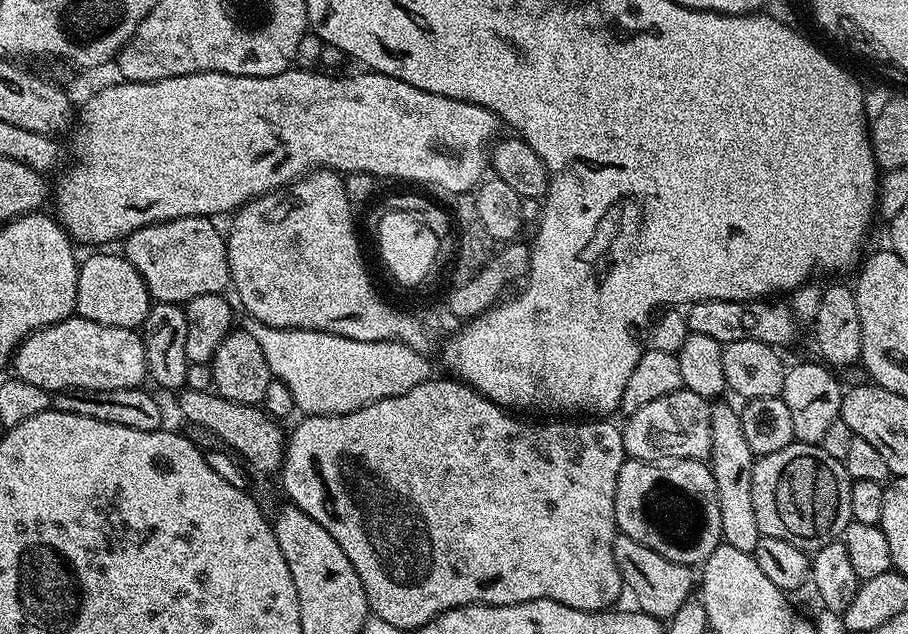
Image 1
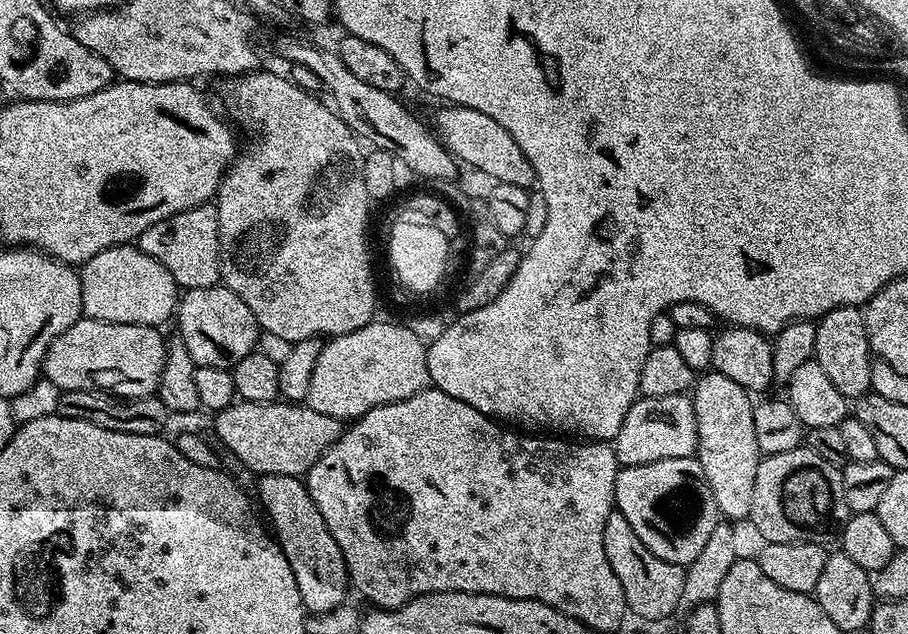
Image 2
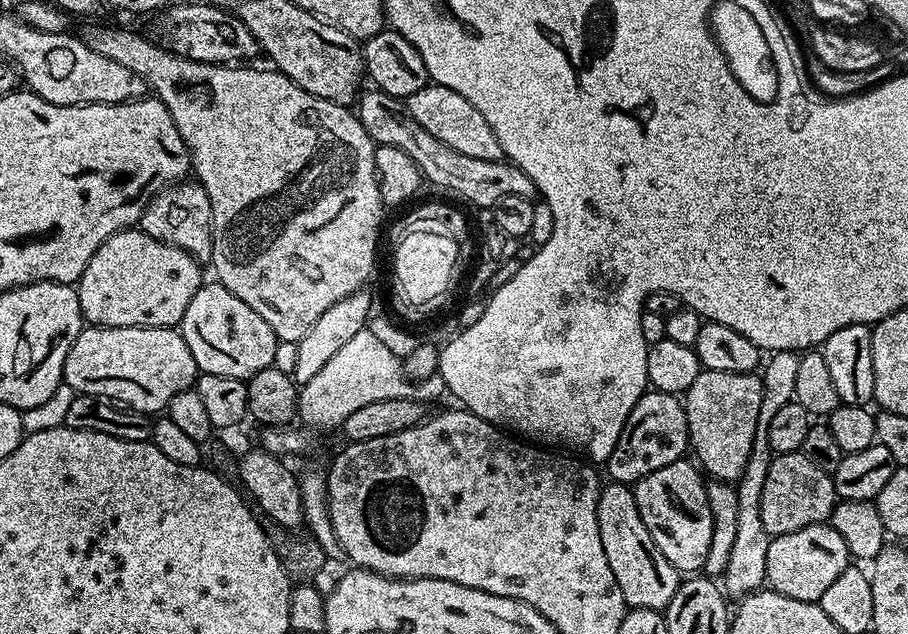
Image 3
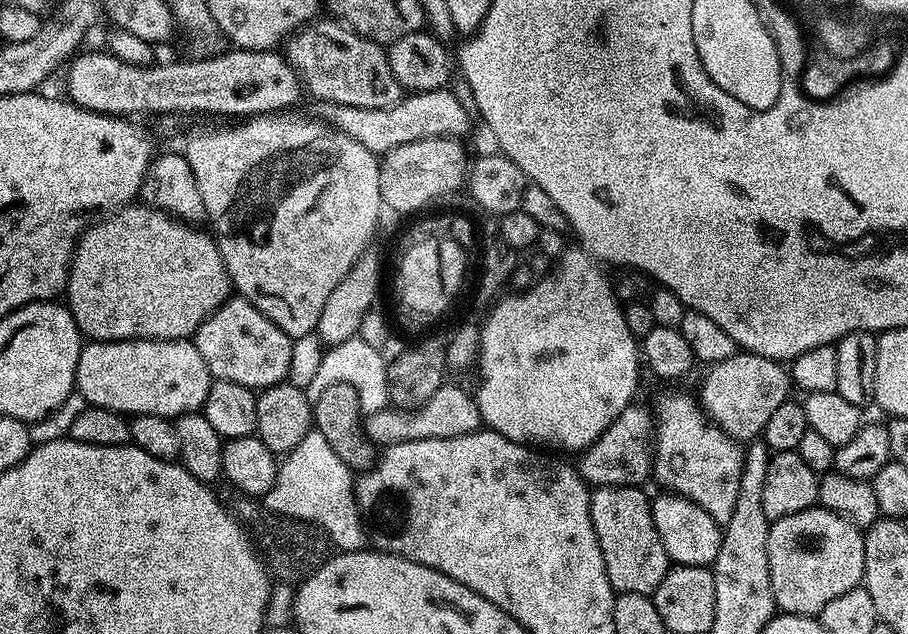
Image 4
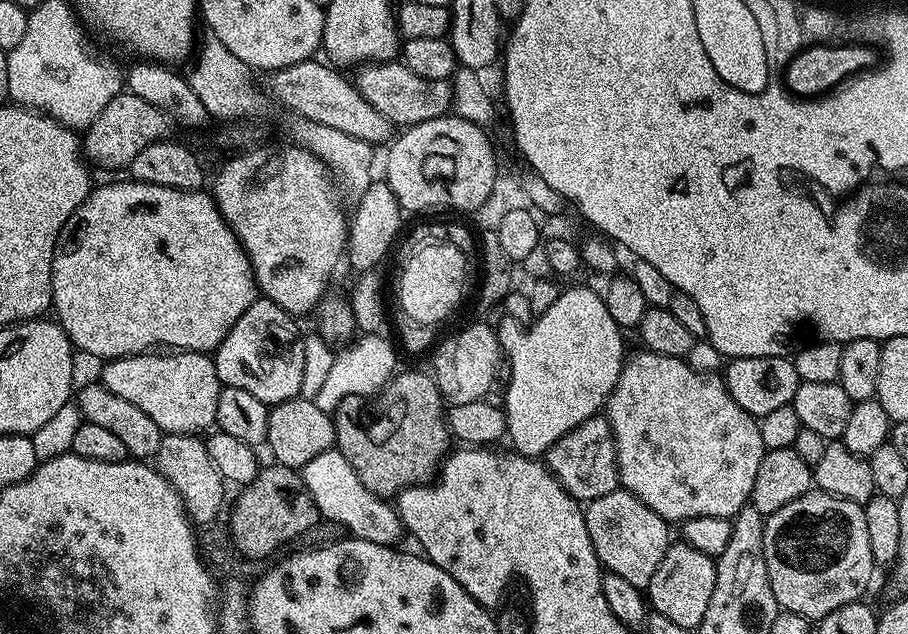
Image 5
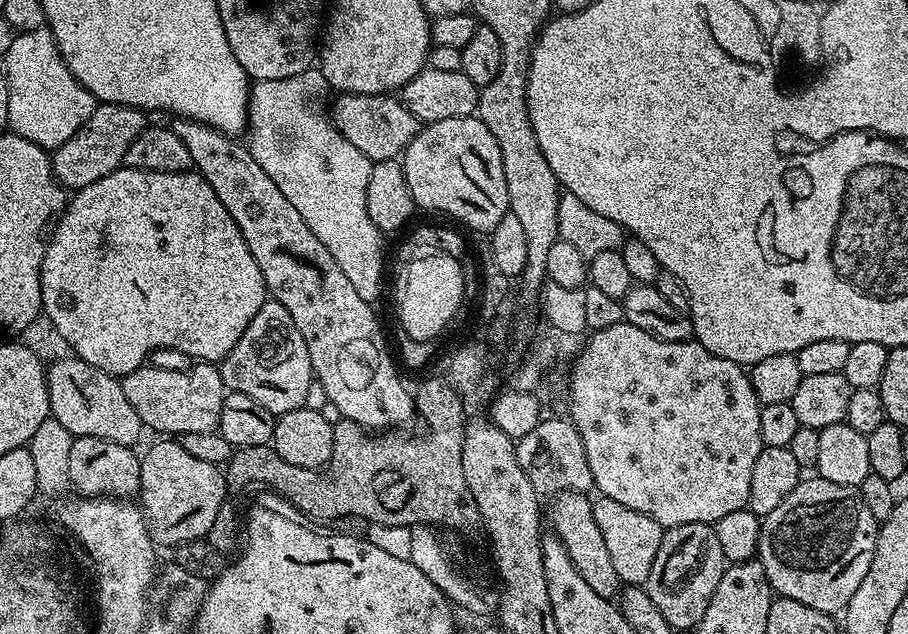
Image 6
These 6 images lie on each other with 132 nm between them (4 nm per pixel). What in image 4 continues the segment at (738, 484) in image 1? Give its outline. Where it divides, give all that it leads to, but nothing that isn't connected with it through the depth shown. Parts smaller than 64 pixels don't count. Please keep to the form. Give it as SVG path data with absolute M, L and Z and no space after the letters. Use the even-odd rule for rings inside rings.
M736 351L726 362L718 362L707 369L700 384L698 403L728 436L738 442L751 442L761 435L774 410L790 398L794 385L790 372L779 360L762 358L753 352Z

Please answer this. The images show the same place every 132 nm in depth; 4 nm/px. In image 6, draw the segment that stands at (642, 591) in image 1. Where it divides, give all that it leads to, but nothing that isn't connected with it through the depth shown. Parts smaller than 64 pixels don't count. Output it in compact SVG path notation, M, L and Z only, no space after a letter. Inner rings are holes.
M601 495L592 500L592 513L594 522L598 522L602 542L606 542L606 550L610 553L610 566L618 570L621 585L647 585L650 566L654 566L654 558L658 555L658 546L662 546L665 529L654 522L654 518L638 514L638 510L630 510L630 506L622 506L622 502L614 502L614 498Z

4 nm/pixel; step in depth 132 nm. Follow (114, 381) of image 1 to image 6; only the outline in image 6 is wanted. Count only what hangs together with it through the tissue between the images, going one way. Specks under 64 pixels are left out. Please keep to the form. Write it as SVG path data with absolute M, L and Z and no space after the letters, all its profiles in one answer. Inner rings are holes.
M196 362L191 366L193 368L185 372L179 372L176 368L145 366L120 380L130 406L134 406L134 414L138 414L145 429L153 428L160 432L156 434L179 438L186 434L211 432L219 425L222 402L226 395L220 369L212 362Z

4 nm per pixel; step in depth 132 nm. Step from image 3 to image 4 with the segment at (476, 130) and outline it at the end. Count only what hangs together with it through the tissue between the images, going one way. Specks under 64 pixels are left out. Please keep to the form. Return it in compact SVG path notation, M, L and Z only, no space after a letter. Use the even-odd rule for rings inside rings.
M447 87L429 92L413 92L401 95L400 101L381 108L366 106L342 106L334 102L321 100L313 103L310 109L315 119L330 125L336 131L354 138L361 146L366 146L378 158L398 146L406 146L410 142L418 142L426 138L464 138L472 128L472 120L468 112L454 93Z

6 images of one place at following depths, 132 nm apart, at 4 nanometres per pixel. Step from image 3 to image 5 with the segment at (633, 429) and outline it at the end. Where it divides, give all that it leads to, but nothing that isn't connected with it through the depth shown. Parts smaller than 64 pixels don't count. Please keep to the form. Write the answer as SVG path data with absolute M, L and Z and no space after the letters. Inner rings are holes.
M597 414L582 422L570 434L558 438L546 453L548 468L568 493L581 502L602 498L602 494L617 491L620 471L616 461L616 443L607 415Z

